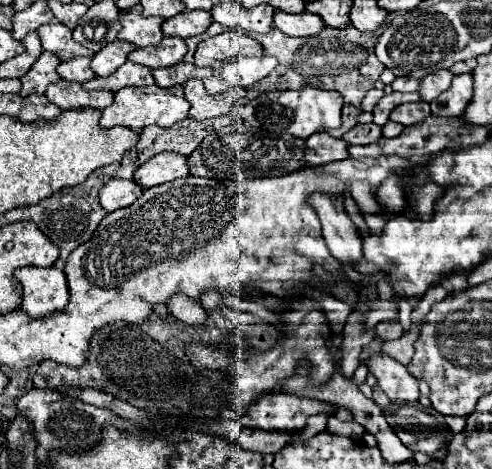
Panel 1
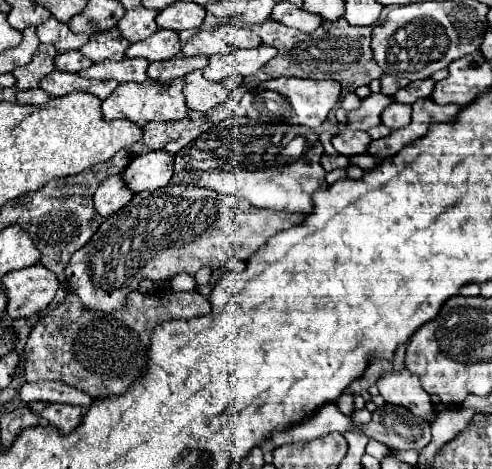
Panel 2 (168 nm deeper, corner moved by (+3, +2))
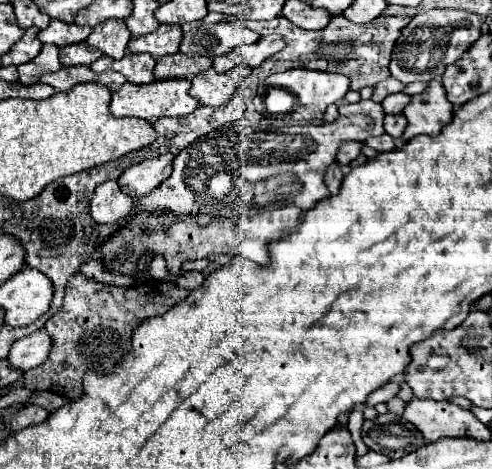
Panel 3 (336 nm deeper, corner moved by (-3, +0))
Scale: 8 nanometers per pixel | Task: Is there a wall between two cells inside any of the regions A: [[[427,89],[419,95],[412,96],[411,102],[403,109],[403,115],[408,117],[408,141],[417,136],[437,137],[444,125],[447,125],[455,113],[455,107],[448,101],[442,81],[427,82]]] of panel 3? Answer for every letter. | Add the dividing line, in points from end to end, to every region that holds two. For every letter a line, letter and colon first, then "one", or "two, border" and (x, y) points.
A: one

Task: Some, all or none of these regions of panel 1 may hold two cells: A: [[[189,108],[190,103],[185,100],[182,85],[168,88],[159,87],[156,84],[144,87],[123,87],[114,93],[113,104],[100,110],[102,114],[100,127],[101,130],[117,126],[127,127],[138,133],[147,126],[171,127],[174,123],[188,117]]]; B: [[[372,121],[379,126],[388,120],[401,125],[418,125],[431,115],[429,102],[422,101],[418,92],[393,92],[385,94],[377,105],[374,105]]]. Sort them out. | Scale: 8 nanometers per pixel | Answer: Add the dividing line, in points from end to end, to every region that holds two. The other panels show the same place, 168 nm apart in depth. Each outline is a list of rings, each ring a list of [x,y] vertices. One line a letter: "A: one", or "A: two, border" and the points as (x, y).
A: one
B: two, border (421, 100), (399, 104), (390, 113), (390, 119)

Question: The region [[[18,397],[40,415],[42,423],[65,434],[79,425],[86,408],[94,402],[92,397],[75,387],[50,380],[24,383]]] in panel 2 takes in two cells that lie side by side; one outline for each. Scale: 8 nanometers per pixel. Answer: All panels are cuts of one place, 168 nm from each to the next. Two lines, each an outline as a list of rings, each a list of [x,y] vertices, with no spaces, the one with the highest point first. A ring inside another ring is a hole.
[[[40,380],[38,382],[26,382],[19,390],[18,397],[24,403],[32,402],[60,402],[76,406],[90,407],[94,402],[88,394],[76,390],[59,381]]]
[[[32,402],[29,408],[40,415],[42,423],[62,433],[71,432],[83,419],[85,407],[60,402]]]

